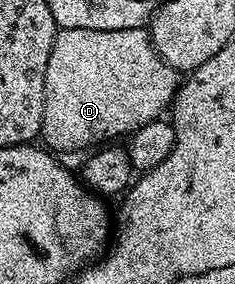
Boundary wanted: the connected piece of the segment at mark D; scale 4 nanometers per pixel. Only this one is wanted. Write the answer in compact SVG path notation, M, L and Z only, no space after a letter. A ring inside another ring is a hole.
M146 29L138 30L59 30L53 40L53 52L49 52L49 64L45 68L45 112L43 113L43 129L41 131L41 142L46 149L52 152L59 150L83 150L98 147L100 144L119 140L119 137L130 136L141 129L145 124L156 121L159 114L170 107L179 87L181 85L180 71L175 70L165 60L159 58L159 53L153 48L151 35Z

